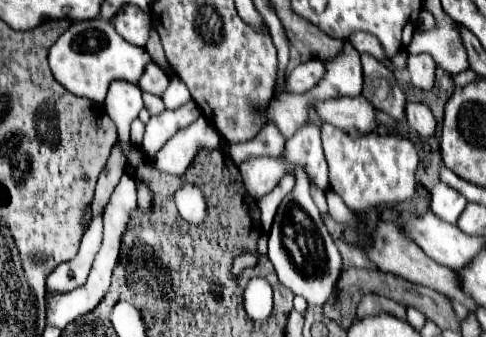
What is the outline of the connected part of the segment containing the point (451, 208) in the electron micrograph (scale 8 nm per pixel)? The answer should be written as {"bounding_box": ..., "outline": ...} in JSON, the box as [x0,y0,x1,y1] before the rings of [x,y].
{"bounding_box":[429,183,467,225],"outline":[[[437,183],[431,189],[431,201],[429,201],[431,211],[439,219],[443,219],[443,221],[447,221],[451,225],[457,223],[457,219],[463,213],[465,205],[467,205],[467,199],[461,193],[457,193],[455,189],[447,187],[445,183]]]}

